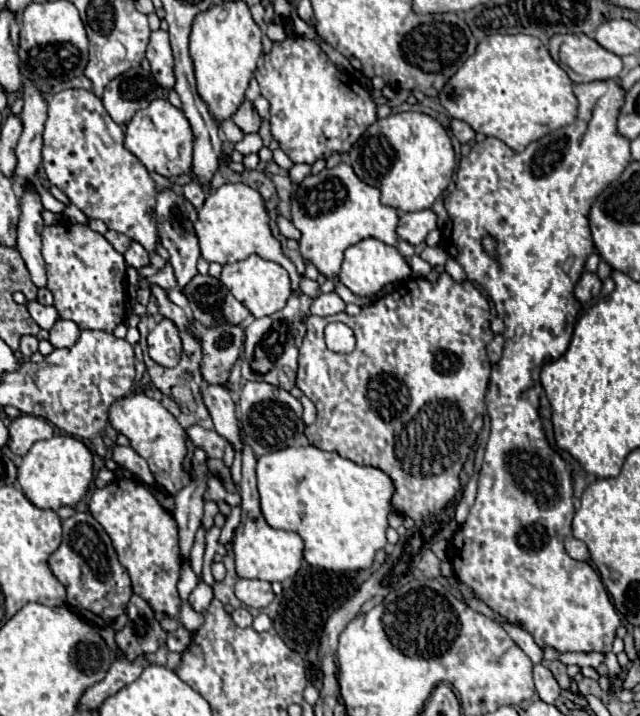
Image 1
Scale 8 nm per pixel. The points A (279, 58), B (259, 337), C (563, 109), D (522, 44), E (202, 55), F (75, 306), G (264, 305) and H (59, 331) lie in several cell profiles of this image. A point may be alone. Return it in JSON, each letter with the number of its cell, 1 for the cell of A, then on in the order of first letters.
{"A":1,"B":2,"C":3,"D":3,"E":4,"F":5,"G":6,"H":7}

